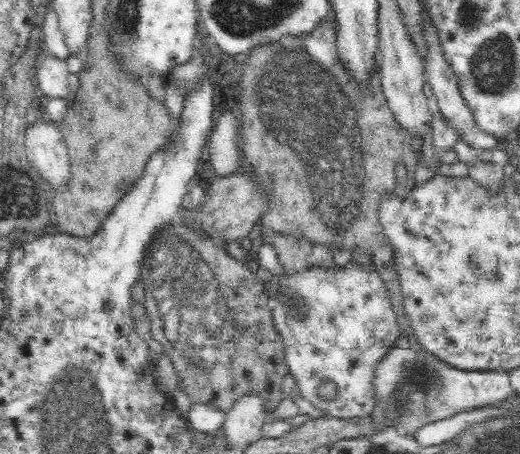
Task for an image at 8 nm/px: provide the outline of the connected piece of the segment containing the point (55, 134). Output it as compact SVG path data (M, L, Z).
M45 118L27 124L21 145L28 160L57 187L68 176L68 155L61 123Z

